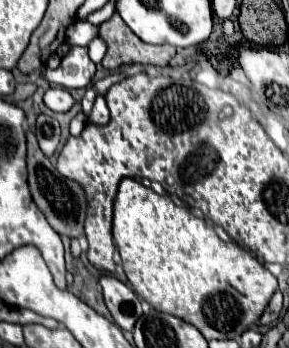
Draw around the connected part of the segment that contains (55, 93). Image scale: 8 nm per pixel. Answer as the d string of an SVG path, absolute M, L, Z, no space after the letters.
M49 88L45 92L43 100L45 100L45 106L49 110L53 110L53 112L67 112L73 106L73 102L75 102L71 98L71 94L67 90L63 90L63 88Z

